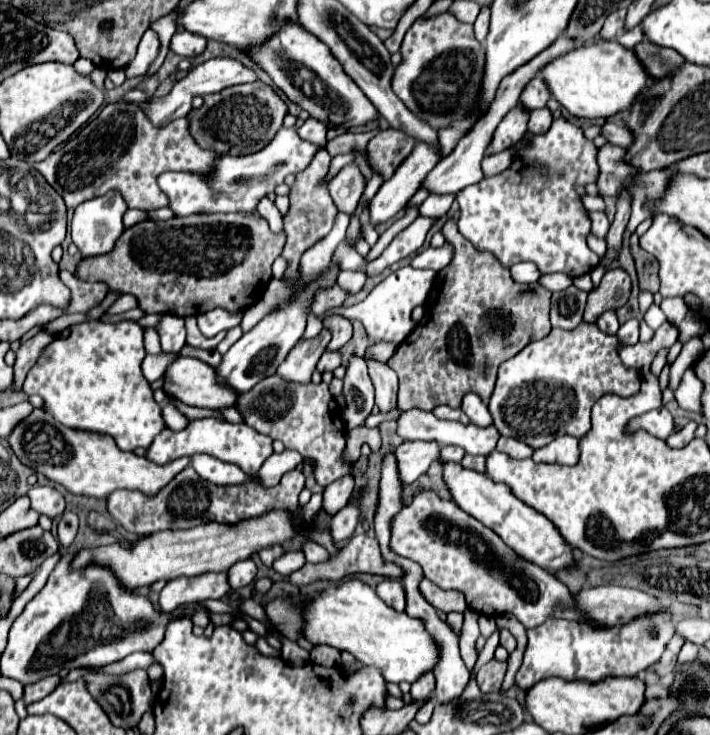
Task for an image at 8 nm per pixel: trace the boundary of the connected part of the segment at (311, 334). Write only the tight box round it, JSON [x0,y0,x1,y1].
[301,311,323,340]

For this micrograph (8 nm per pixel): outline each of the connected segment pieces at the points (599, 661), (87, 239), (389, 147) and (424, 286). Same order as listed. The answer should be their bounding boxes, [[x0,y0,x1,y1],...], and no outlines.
[[516,617,674,691],[72,191,128,257],[364,129,416,179],[330,267,436,343]]

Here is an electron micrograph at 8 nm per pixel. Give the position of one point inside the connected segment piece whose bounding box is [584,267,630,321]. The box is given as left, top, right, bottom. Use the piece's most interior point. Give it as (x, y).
(613, 292)

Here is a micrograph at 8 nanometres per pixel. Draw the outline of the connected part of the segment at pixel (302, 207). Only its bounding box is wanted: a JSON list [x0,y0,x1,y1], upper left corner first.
[284,147,336,279]

